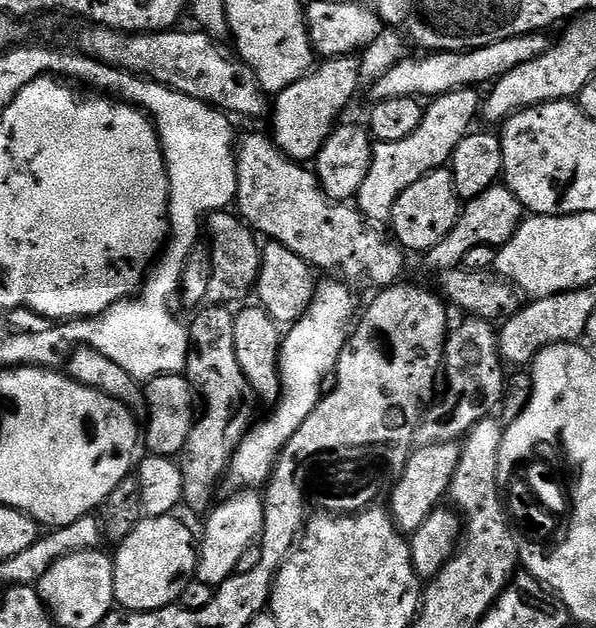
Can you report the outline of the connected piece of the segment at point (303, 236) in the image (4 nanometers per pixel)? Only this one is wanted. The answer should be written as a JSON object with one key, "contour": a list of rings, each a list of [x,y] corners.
{"contour":[[[253,132],[236,141],[239,215],[254,233],[287,246],[314,269],[336,274],[350,285],[370,284],[373,290],[389,288],[402,279],[406,253],[396,239],[384,236],[360,208],[329,199],[317,181],[316,171],[285,156],[268,135]]]}

